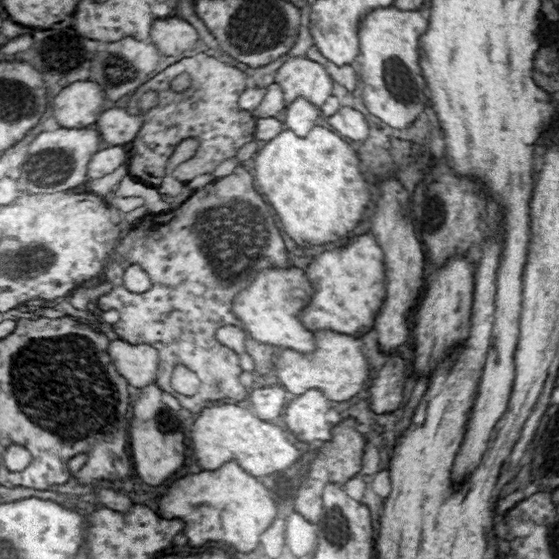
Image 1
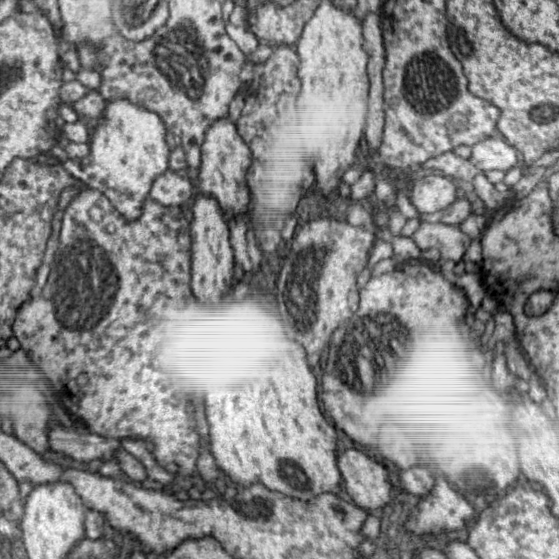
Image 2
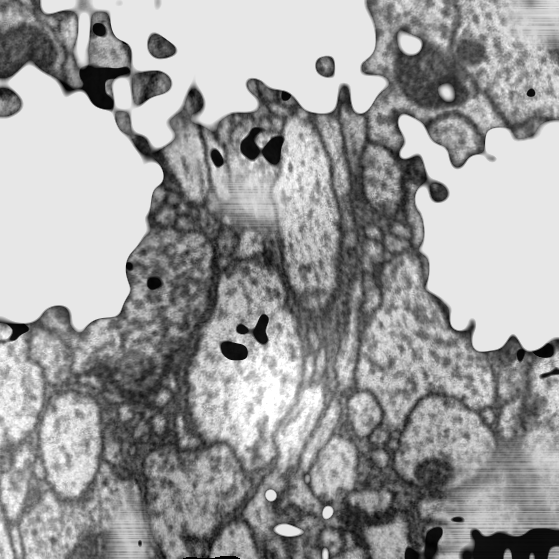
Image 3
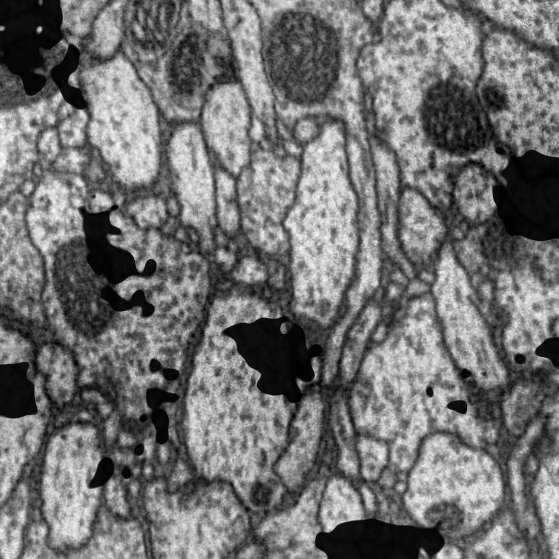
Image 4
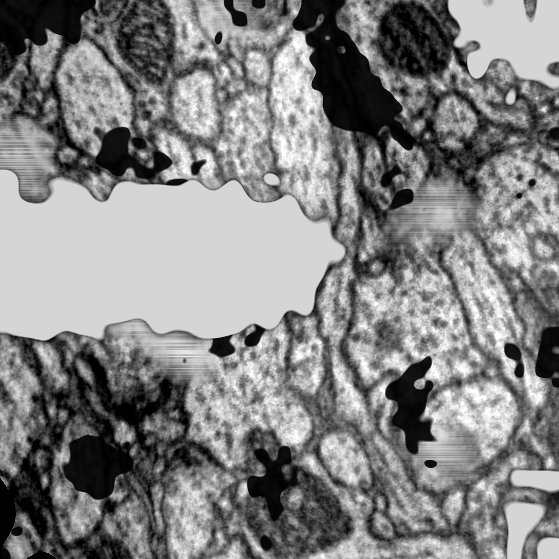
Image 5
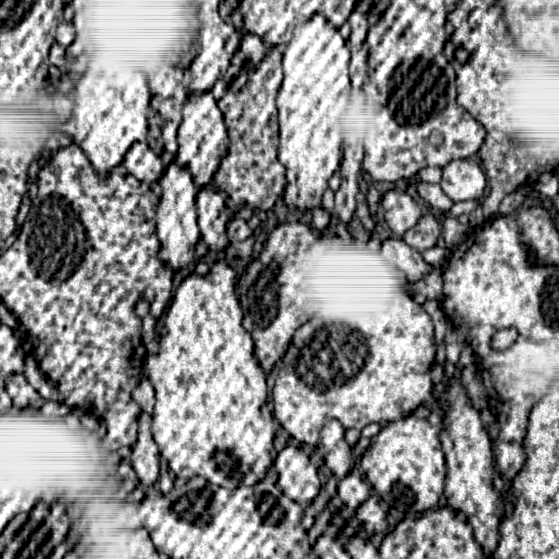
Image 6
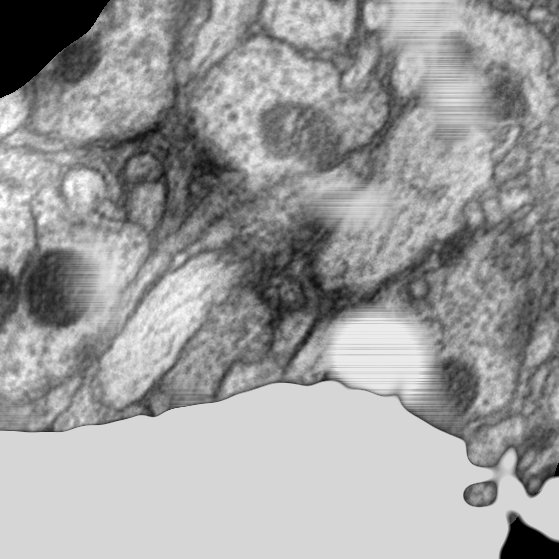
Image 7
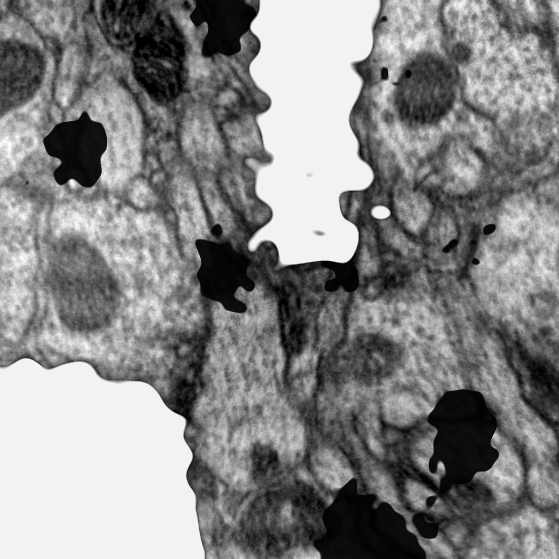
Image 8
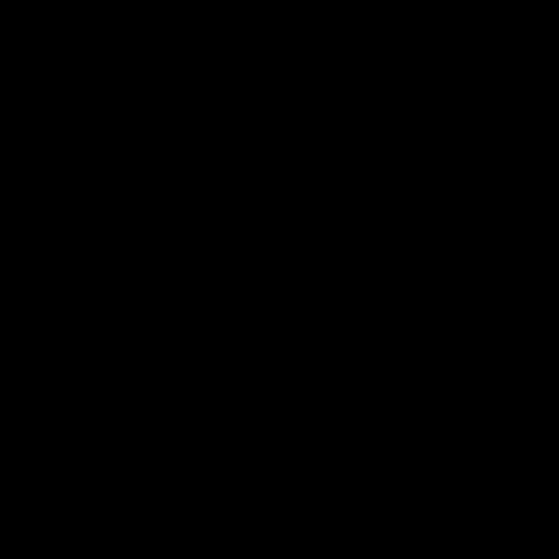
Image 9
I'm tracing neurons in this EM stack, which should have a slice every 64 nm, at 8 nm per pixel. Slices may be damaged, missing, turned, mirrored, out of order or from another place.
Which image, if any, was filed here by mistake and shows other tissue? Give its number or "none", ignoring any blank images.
1

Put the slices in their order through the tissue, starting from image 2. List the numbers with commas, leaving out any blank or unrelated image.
2, 6, 7, 8, 5, 4, 3

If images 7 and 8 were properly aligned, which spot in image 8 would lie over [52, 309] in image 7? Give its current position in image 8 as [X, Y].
[418, 76]

